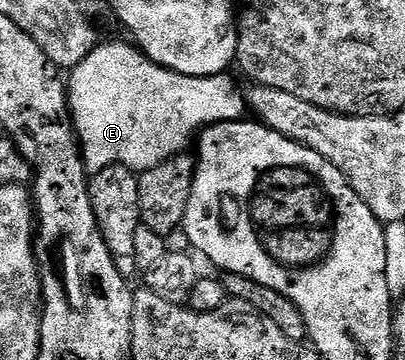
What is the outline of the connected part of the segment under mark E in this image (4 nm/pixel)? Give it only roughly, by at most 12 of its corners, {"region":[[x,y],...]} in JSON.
{"region":[[94,45],[67,77],[86,174],[153,169],[240,121],[229,75]]}

